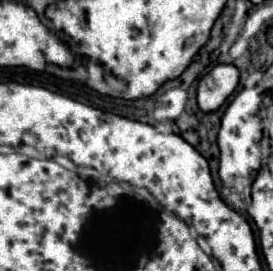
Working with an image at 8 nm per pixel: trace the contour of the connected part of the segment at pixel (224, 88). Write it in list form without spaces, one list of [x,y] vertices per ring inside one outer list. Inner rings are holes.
[[[217,65],[197,85],[199,109],[209,113],[219,109],[239,83],[239,71],[235,65]]]

